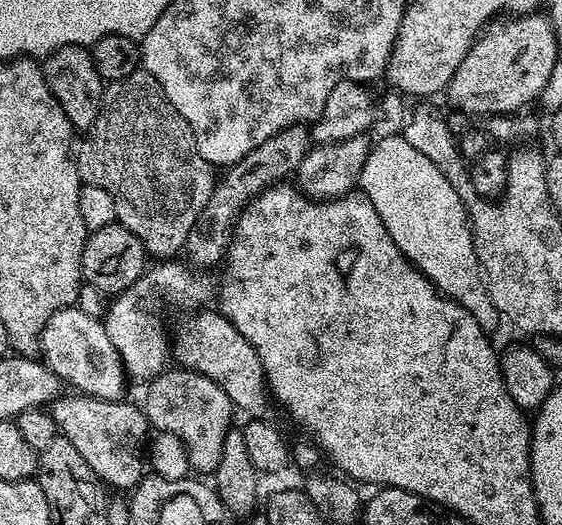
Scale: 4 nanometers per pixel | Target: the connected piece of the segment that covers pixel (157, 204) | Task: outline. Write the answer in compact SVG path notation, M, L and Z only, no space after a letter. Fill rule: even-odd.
M144 71L122 81L108 82L101 95L99 115L84 137L85 142L82 145L80 142L75 153L78 173L92 184L111 191L117 221L139 238L150 258L176 258L173 256L184 250L187 235L191 235L191 227L195 227L195 219L199 219L199 211L203 211L203 207L207 207L207 199L211 199L215 169L207 163L207 159L203 159L203 155L199 155L199 147L187 119L175 111L163 87L159 87L157 80Z

